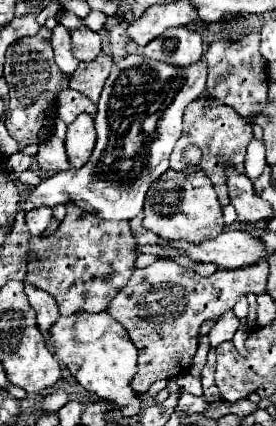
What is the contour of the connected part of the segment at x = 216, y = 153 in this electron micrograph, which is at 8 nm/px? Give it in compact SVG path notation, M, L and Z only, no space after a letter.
M193 101L183 115L183 135L179 137L173 153L171 153L171 169L177 169L183 163L183 149L187 145L197 145L203 153L199 167L207 173L207 177L213 181L213 187L217 191L217 197L221 205L229 203L229 193L227 193L227 169L233 167L237 173L243 173L243 159L245 159L245 147L253 139L251 133L251 123L245 121L241 115L235 113L233 107L221 105L217 101L211 101L209 105L201 105L201 101Z

